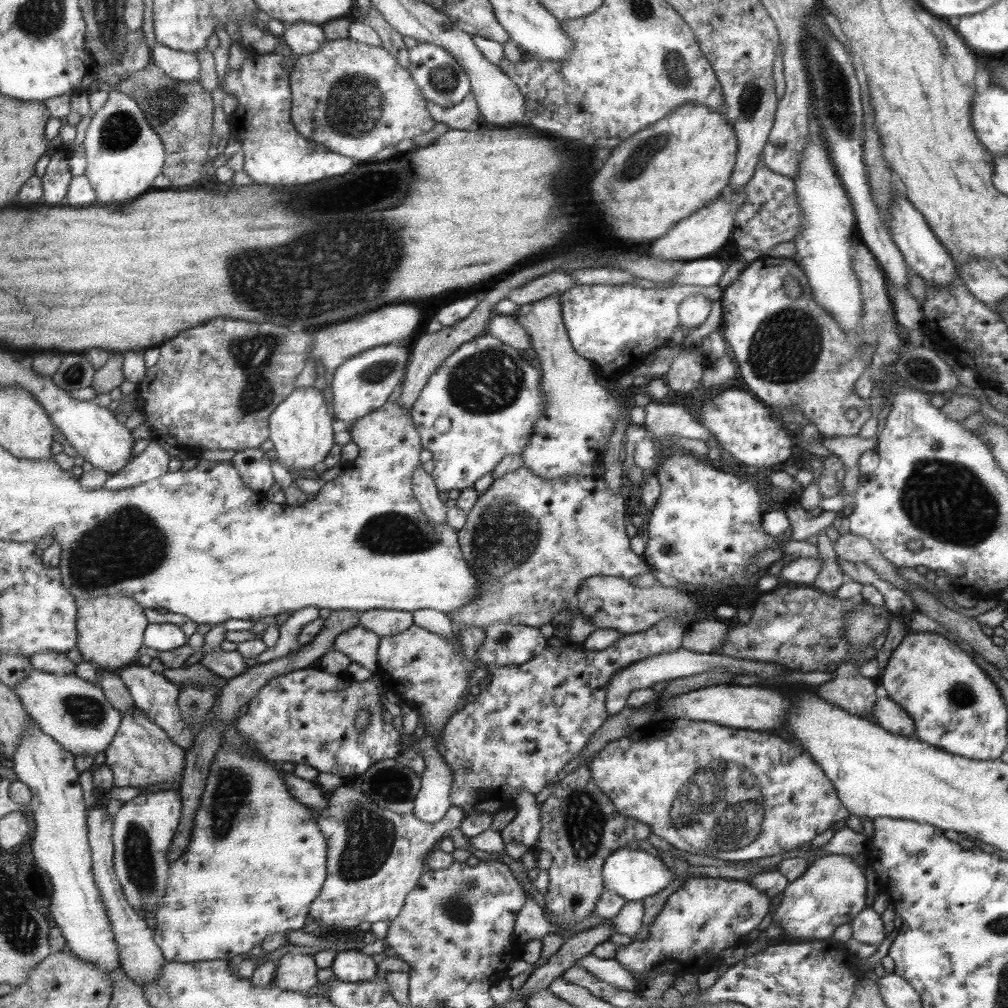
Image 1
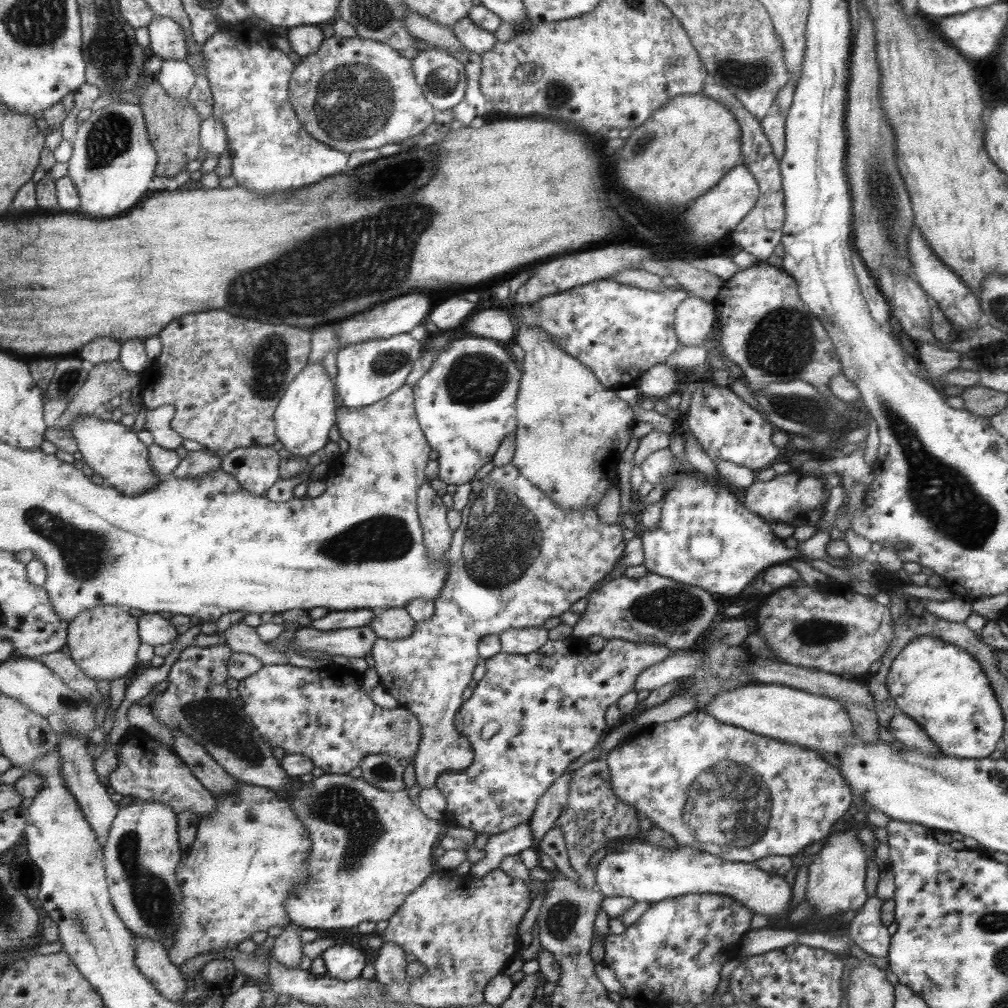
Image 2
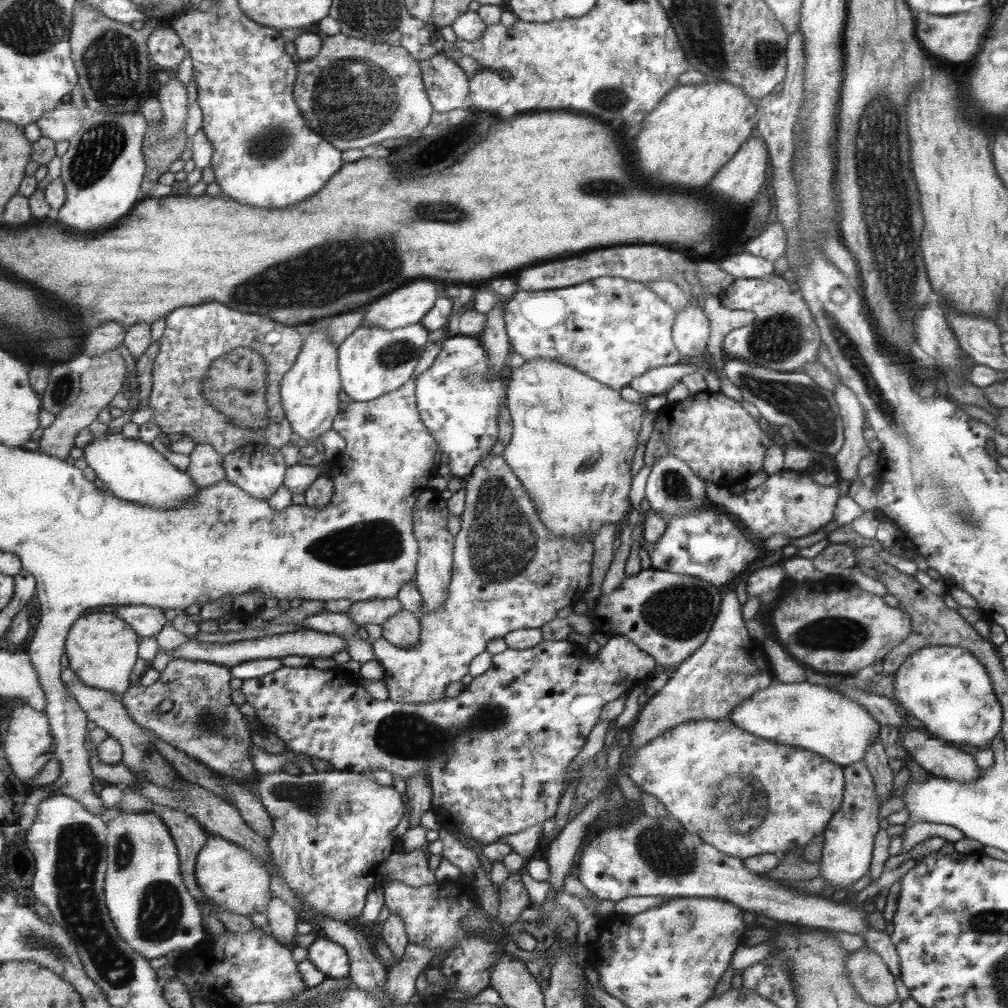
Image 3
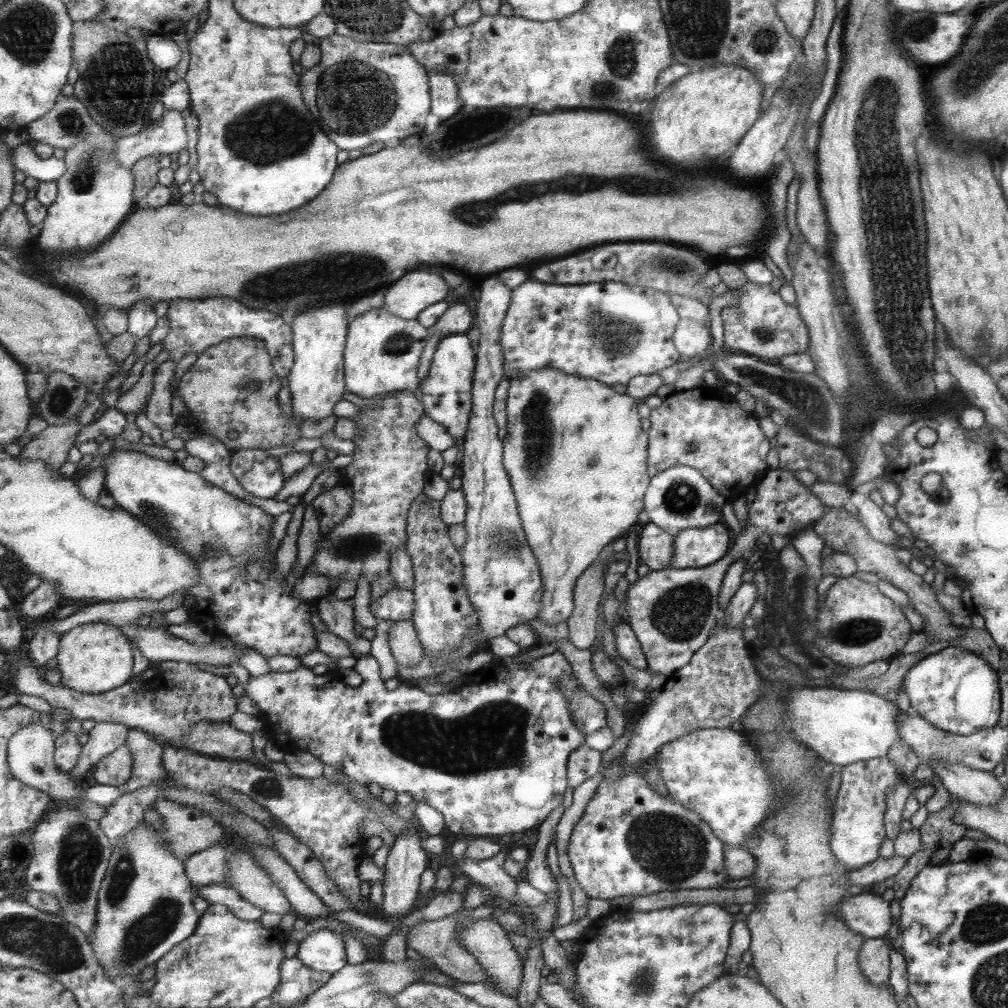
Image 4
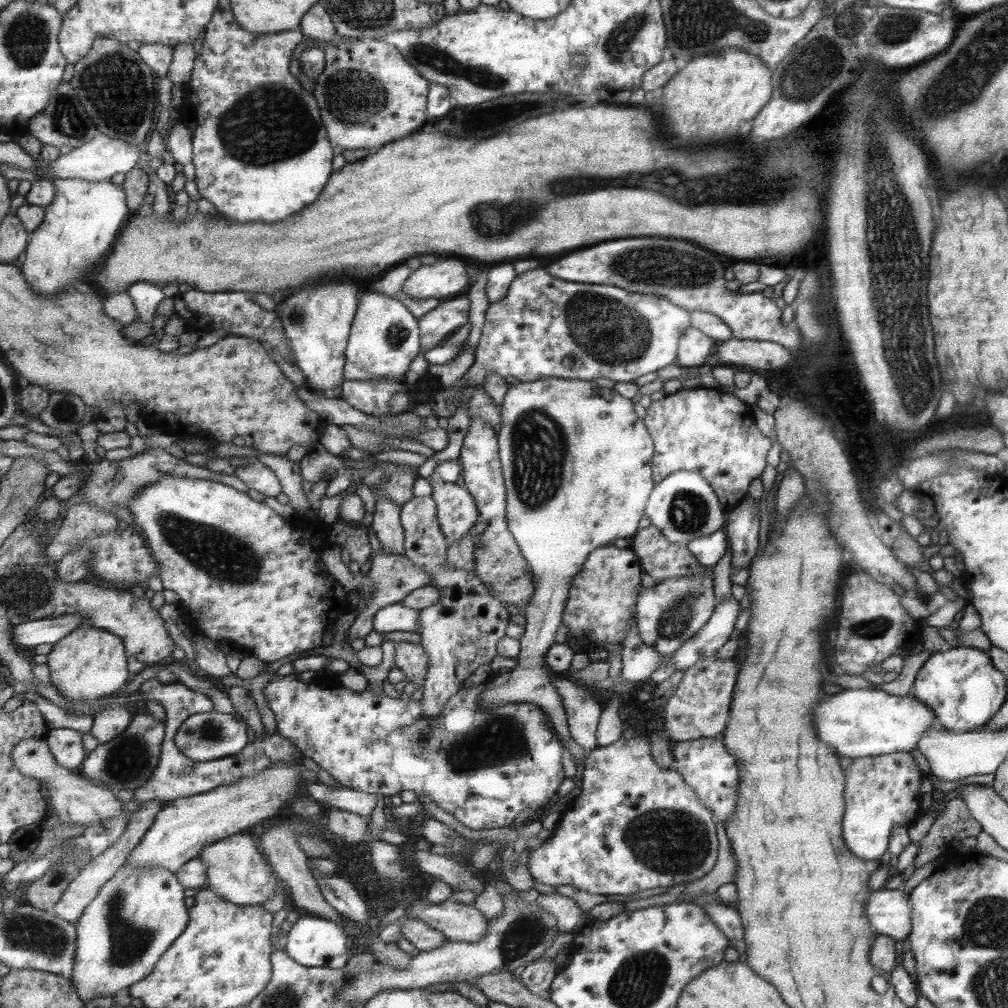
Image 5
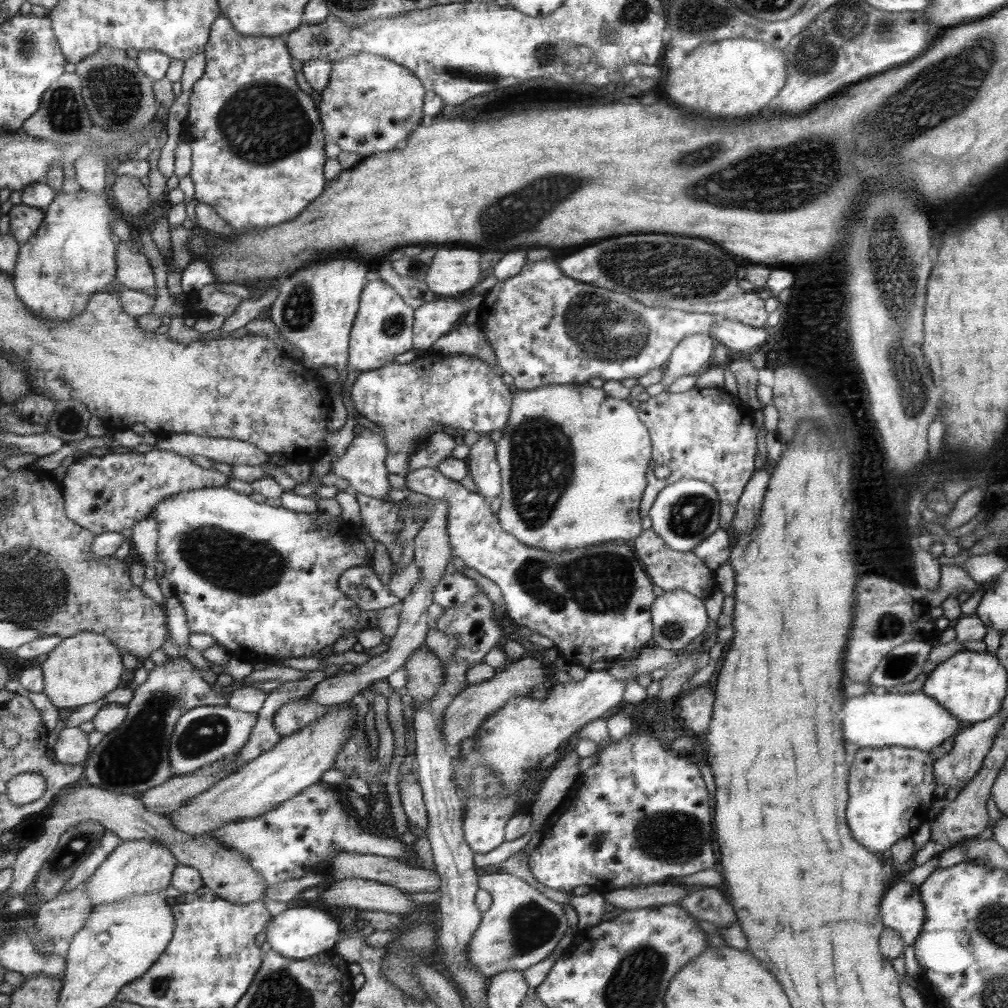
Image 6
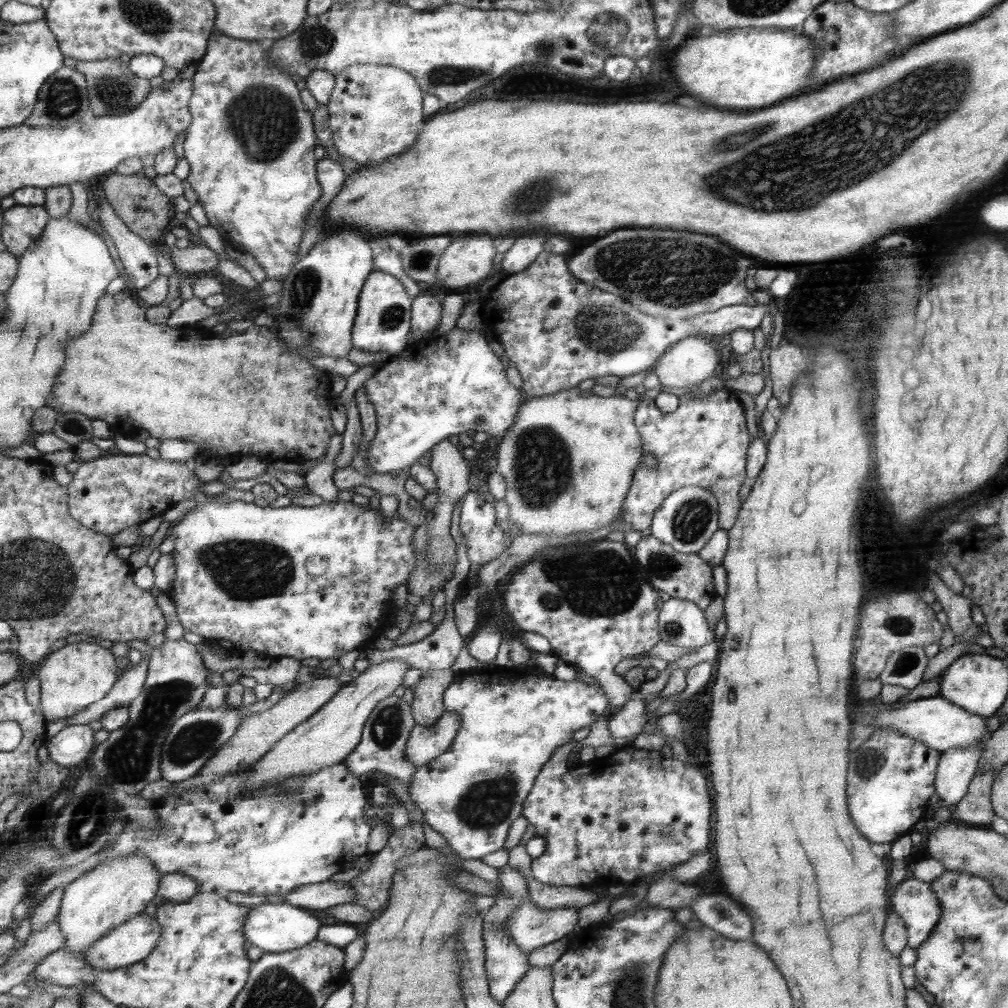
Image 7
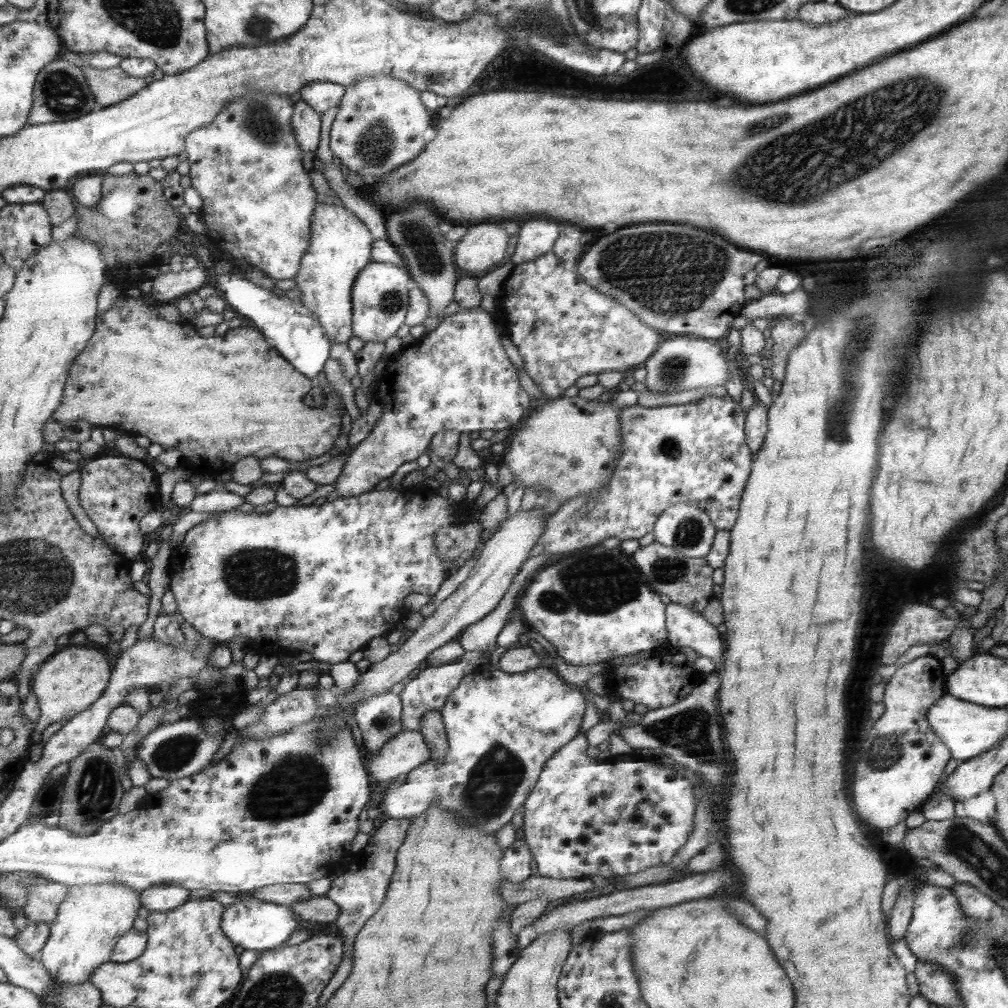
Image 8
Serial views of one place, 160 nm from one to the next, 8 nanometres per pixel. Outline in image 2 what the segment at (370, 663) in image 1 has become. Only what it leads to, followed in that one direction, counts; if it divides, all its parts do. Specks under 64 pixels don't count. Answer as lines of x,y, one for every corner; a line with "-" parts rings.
369,625
359,628
319,631
312,626
301,627
293,643
299,651
329,654
343,663
349,658
362,658
371,652
377,636

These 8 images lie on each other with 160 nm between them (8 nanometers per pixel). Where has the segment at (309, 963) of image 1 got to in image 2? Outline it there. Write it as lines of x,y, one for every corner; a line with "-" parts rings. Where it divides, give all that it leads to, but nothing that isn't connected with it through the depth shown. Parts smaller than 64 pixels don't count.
289,922
282,927
282,933
275,938
272,952
274,957
285,966
297,968
303,958
303,942
300,936
301,926

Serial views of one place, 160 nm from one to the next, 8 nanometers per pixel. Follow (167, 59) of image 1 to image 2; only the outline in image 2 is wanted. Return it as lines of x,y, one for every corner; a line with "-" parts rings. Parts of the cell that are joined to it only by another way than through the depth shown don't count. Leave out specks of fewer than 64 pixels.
164,60
161,69
156,74
157,81
161,83
173,98
187,98
191,88
195,86
195,72
186,61

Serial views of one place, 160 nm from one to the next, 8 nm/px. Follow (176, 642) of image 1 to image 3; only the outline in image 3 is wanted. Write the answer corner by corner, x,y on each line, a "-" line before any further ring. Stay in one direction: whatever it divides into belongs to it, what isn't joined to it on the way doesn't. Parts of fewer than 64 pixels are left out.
129,605
118,606
114,612
125,622
129,622
135,628
141,640
156,636
167,624
165,610
156,606

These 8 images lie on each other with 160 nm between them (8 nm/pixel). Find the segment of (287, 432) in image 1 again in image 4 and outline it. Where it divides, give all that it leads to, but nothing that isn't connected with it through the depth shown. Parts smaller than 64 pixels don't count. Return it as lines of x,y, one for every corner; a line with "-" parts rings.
329,302
307,307
292,320
296,359
287,377
294,412
304,420
319,420
331,414
333,404
343,394
343,346
346,346
347,317
344,304

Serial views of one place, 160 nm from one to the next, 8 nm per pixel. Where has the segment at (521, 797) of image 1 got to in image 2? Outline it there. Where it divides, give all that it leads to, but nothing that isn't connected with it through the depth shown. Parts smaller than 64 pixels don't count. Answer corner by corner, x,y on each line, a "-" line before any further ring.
529,820
514,826
513,829
488,837
483,848
485,856
471,864
468,871
470,877
483,878
489,871
497,869
499,862
505,856
519,854
522,850
529,848
532,843
532,834
528,822

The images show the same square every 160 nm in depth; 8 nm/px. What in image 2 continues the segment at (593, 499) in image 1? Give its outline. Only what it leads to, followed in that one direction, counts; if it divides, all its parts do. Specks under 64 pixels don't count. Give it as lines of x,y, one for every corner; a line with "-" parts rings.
510,462
503,466
492,467
483,478
469,481
468,485
471,486
471,502
469,502
470,510
469,514
467,514
467,524
466,526
461,524
461,526
452,531
452,541
445,554
446,562
449,562
446,566
446,578
441,592
432,600
434,604
433,614
427,620
417,622
414,625
414,633
408,638
393,641
377,638
370,652
373,657
374,672
380,680
379,685
387,690
387,694
397,701
398,707
404,707
405,710
410,711
421,726
422,740
419,741
416,755
413,759
413,774
419,790
431,789
438,780
440,773
444,771
461,772
473,760
472,748
465,744
463,736
458,733
454,726
454,716
462,708
461,695
467,683
472,679
471,675
477,665
477,660
481,657
478,654
478,643
487,635
499,635
510,629
542,627
547,618
560,616
573,602
577,602
579,598
585,597
593,590
597,581
603,580
604,576
611,572
619,556
621,556
623,548
625,548
625,544
621,540
619,522
601,524
594,510
595,506
584,506
584,508
579,510
566,510
563,507
559,507
549,495
543,494
529,479
521,476
517,467

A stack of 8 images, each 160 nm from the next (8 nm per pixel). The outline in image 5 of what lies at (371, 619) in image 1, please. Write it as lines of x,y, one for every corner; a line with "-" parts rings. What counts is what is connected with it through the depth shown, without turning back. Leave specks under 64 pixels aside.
399,642
395,644
394,667
399,669
406,682
411,682
422,690
429,669
429,655
418,644

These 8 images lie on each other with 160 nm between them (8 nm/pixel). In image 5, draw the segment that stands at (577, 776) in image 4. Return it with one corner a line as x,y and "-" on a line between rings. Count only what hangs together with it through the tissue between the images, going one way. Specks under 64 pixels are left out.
551,376
533,382
510,382
500,410
498,458
506,491
506,525
525,558
526,566
530,568
534,592
525,607
520,609
525,618
522,626
525,633
518,641
520,650
514,659
517,664
513,670
493,676
488,681
478,706
484,710
501,703
533,703
541,707
571,758
577,760
585,758
589,750
581,748
569,734
566,711
546,668
545,654
554,645
557,626
562,623
571,577
581,569
588,554
615,538
627,540
627,536
636,533
637,522
643,516
645,502
649,502
655,485
651,482
653,438
647,434
644,420
635,416
633,404
613,388
598,387
595,380
567,380

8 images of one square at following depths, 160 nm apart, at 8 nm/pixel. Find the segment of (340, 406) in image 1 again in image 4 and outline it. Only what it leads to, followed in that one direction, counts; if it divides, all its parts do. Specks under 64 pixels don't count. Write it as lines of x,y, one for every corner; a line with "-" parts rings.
383,307
370,308
354,316
347,329
346,353
343,354
347,392
371,398
383,392
409,390
419,401
422,394
415,372
425,338
427,332
417,318
399,318

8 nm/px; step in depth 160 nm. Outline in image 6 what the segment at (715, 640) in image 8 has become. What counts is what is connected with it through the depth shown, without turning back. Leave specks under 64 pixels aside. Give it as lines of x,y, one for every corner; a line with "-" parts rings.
685,590
663,591
661,595
656,596
650,608
654,625
652,645
675,652
683,649
691,640
703,633
708,623
703,604
703,599

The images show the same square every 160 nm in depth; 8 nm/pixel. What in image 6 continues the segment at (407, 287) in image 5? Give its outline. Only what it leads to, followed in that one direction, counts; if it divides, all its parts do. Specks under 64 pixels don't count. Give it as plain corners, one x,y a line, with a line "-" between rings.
439,248
424,280
427,290
441,298
459,298
479,282
479,258
473,248

